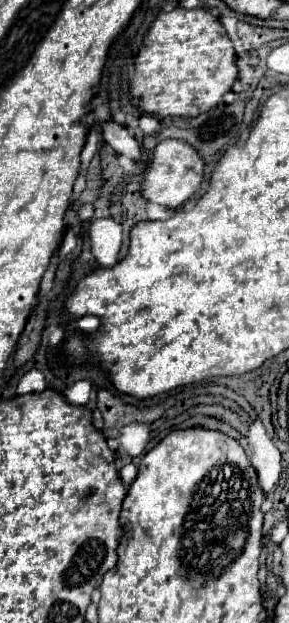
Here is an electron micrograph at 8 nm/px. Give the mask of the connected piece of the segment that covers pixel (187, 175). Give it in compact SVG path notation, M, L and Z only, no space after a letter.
M163 140L155 148L155 156L149 170L145 172L141 192L149 202L163 204L169 208L179 208L199 190L199 184L203 182L203 170L205 170L205 160L189 142Z

